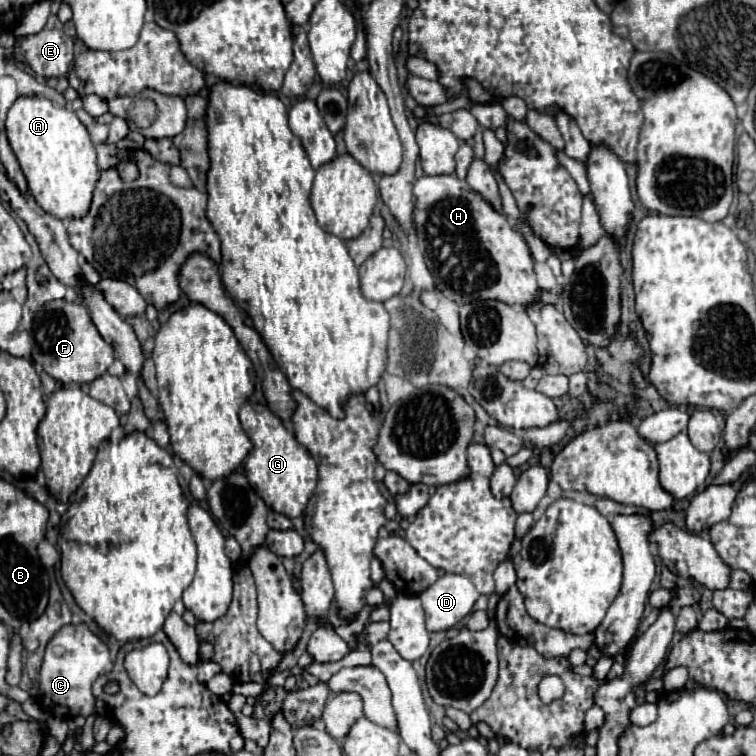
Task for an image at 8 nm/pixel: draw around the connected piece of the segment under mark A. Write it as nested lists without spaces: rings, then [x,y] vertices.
[[[20,96],[8,110],[6,134],[28,180],[28,188],[44,212],[58,216],[58,220],[82,218],[90,212],[92,192],[98,182],[96,150],[86,126],[72,110],[60,108],[48,98]]]

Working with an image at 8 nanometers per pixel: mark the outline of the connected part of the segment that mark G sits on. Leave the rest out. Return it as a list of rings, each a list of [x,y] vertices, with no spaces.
[[[248,402],[240,410],[240,422],[244,432],[252,442],[252,452],[246,458],[244,470],[254,492],[266,502],[266,506],[278,514],[288,516],[290,520],[304,514],[310,496],[316,490],[318,464],[314,458],[298,444],[294,432],[284,426],[284,422],[272,414],[264,404]]]

